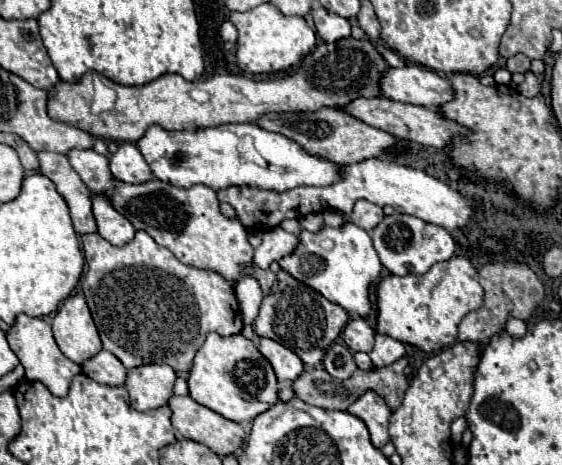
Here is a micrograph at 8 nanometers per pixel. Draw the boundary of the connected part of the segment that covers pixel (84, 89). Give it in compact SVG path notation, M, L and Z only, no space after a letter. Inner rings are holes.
M344 38L334 44L320 44L320 56L308 54L304 58L304 68L298 68L294 74L280 78L280 80L252 80L246 76L214 76L204 82L188 82L178 74L164 74L156 78L154 82L148 82L144 86L122 86L122 84L112 84L112 88L118 94L118 100L114 104L112 112L102 112L94 116L90 112L92 104L92 78L90 74L82 76L78 82L64 82L60 80L48 94L48 116L52 120L66 122L70 126L76 126L80 130L86 130L88 134L104 140L124 140L124 142L138 142L146 128L150 124L160 124L166 130L196 130L196 128L206 128L206 126L218 126L218 124L228 124L228 122L254 122L258 116L266 112L300 112L300 110L318 110L322 106L326 108L342 108L350 100L364 96L380 96L378 92L378 80L382 72L388 68L380 52L370 44L370 40L354 40ZM208 92L210 100L208 102L197 102L193 96Z

